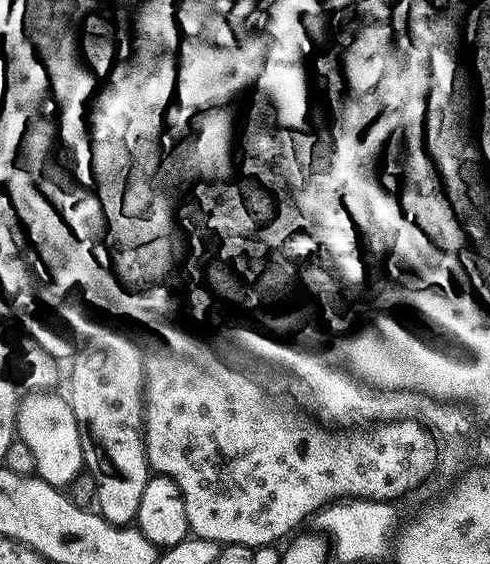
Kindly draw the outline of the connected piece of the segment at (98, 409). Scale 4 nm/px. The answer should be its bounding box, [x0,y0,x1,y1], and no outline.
[66,327,150,527]

